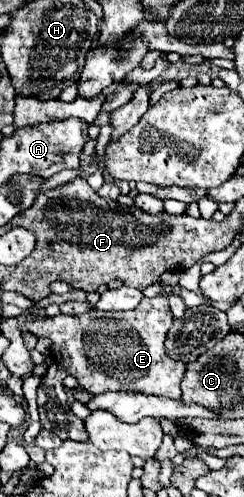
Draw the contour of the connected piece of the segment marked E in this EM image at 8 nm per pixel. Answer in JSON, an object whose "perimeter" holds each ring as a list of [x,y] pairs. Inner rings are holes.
{"perimeter":[[[167,295],[143,297],[139,307],[129,313],[117,313],[115,317],[91,319],[85,323],[85,315],[63,315],[47,321],[31,321],[27,329],[37,337],[51,339],[49,357],[61,365],[67,375],[77,377],[79,385],[89,393],[107,391],[135,391],[145,395],[165,395],[181,399],[181,377],[185,363],[175,361],[165,351],[165,337],[171,329],[173,315],[169,311]]]}

